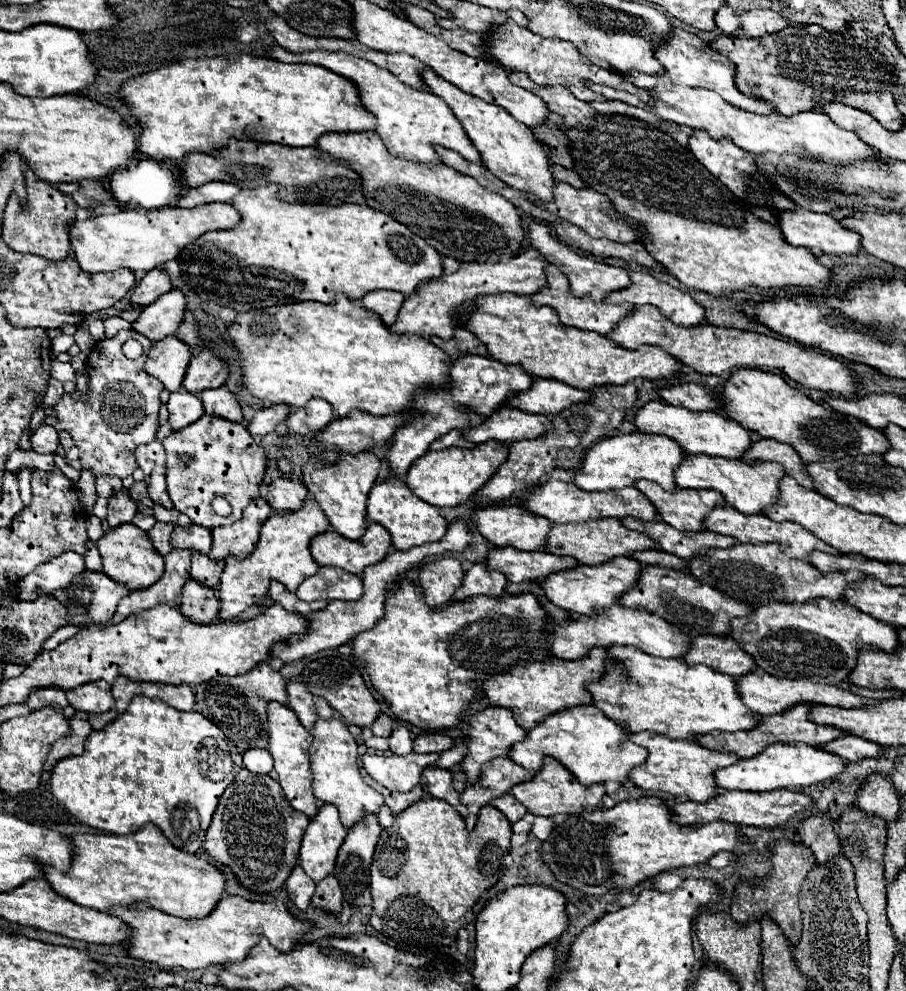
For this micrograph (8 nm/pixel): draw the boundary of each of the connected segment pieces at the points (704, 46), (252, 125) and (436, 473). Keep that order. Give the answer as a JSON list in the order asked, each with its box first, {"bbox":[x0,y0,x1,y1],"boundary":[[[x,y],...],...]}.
[{"bbox":[652,30,776,114],"boundary":[[[674,30],[670,34],[670,38],[656,50],[656,58],[664,64],[666,74],[662,76],[652,76],[652,88],[662,86],[666,82],[676,84],[676,86],[690,86],[690,88],[706,88],[706,90],[714,90],[718,92],[726,102],[730,102],[736,108],[748,110],[748,112],[756,112],[756,114],[774,114],[776,108],[762,98],[752,98],[746,94],[740,94],[740,90],[736,90],[736,66],[722,54],[718,54],[716,50],[710,48],[708,42],[704,42],[702,38],[698,38],[696,34],[684,32],[684,30]]]},{"bbox":[122,54,376,160],"boundary":[[[242,54],[242,56],[220,56],[220,58],[196,58],[196,60],[180,60],[176,64],[170,66],[162,66],[154,72],[130,78],[124,86],[122,86],[122,98],[124,102],[132,108],[132,112],[136,114],[136,118],[142,124],[142,134],[138,140],[138,148],[140,152],[156,158],[156,160],[182,160],[186,154],[190,152],[204,152],[204,154],[214,154],[218,148],[226,146],[230,142],[230,138],[236,140],[254,140],[254,142],[276,142],[276,144],[284,144],[284,146],[316,146],[318,138],[326,132],[368,132],[376,128],[376,118],[372,118],[372,114],[368,114],[368,110],[364,110],[364,104],[360,102],[360,92],[356,90],[356,84],[344,76],[334,74],[328,68],[316,66],[316,64],[282,64],[278,60],[272,58],[260,58],[260,56],[252,56],[252,54]]]},{"bbox":[406,440,510,508],"boundary":[[[496,440],[478,444],[472,450],[462,450],[462,448],[448,448],[438,452],[428,450],[410,466],[406,484],[420,500],[432,506],[438,508],[458,506],[466,502],[470,496],[474,496],[492,478],[492,474],[496,474],[496,470],[506,462],[508,450],[510,446],[506,442],[496,442]]]}]

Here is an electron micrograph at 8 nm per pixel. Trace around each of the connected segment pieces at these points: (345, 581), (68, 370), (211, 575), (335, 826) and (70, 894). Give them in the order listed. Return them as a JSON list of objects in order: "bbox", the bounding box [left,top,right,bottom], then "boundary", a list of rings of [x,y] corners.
[{"bbox":[296,566,362,600],"boundary":[[[322,566],[314,576],[308,576],[296,590],[298,598],[312,600],[358,600],[362,594],[362,578],[334,566]]]},{"bbox":[52,360,76,384],"boundary":[[[54,360],[52,362],[52,378],[56,378],[56,380],[60,380],[62,384],[66,384],[66,382],[70,382],[70,380],[76,380],[76,372],[74,372],[74,368],[70,366],[70,364],[64,364],[64,362],[58,362],[58,360]]]},{"bbox":[190,554,224,586],"boundary":[[[192,554],[192,568],[190,568],[190,576],[206,586],[218,586],[220,582],[220,574],[224,570],[224,560],[216,562],[212,558],[208,558],[206,554]]]},{"bbox":[300,804,346,882],"boundary":[[[322,804],[318,814],[310,820],[300,848],[300,866],[314,880],[320,882],[334,870],[334,860],[344,842],[346,828],[338,818],[334,804]]]},{"bbox":[46,824,228,918],"boundary":[[[148,824],[128,836],[80,834],[80,836],[74,836],[72,842],[74,842],[74,862],[72,862],[72,868],[68,870],[68,874],[62,874],[48,866],[46,880],[58,894],[62,894],[64,898],[68,898],[80,906],[88,906],[88,908],[106,912],[112,906],[126,908],[136,902],[146,902],[152,908],[164,910],[172,916],[204,918],[216,908],[216,902],[220,902],[220,896],[226,896],[226,882],[228,882],[226,874],[214,862],[206,862],[198,854],[188,854],[186,850],[180,850],[180,848],[168,844],[164,834],[160,834],[158,826]]]}]

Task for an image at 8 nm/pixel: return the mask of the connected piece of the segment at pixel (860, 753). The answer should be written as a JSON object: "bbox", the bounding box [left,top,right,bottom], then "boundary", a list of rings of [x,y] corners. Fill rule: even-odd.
{"bbox":[822,736,888,762],"boundary":[[[856,736],[836,738],[834,742],[828,742],[822,748],[832,754],[840,754],[840,758],[848,762],[856,762],[864,758],[882,758],[888,752],[884,746],[876,746],[876,742],[864,742],[864,738],[856,738]]]}

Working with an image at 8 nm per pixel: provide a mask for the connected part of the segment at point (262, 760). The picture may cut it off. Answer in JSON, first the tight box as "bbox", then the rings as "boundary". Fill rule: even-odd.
{"bbox":[244,748,274,774],"boundary":[[[252,748],[252,750],[244,752],[244,766],[254,774],[270,774],[274,760],[272,760],[268,750]]]}

